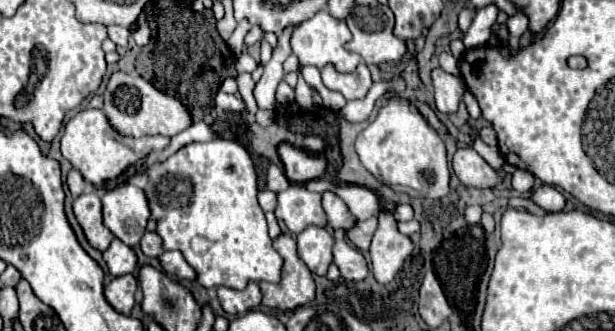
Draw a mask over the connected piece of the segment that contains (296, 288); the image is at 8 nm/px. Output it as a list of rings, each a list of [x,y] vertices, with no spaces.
[[[282,234],[274,240],[274,248],[284,258],[282,280],[278,284],[260,282],[262,304],[288,312],[296,310],[298,306],[310,304],[316,296],[316,284],[308,266],[296,254],[296,242],[290,236]]]

